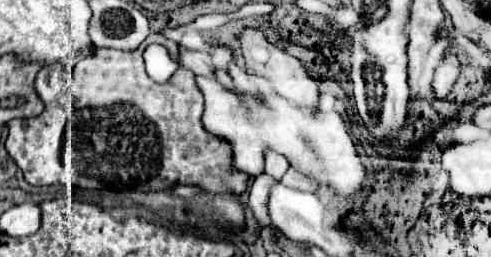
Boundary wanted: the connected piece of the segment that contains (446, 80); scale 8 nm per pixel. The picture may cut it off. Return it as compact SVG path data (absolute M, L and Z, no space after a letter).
M455 54L445 56L439 62L439 66L435 68L435 76L433 76L433 90L435 90L437 98L443 98L443 96L447 96L451 92L451 86L457 80L457 74L459 74L457 56Z

